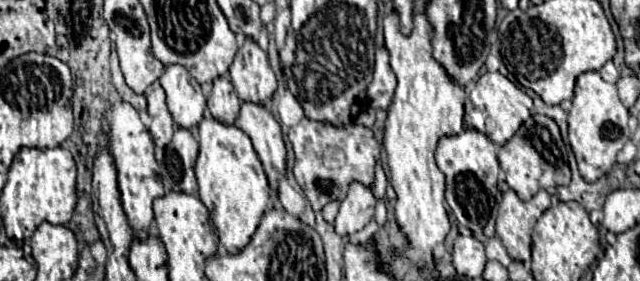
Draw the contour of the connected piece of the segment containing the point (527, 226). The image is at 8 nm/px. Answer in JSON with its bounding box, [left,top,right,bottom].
[496,189,550,262]

